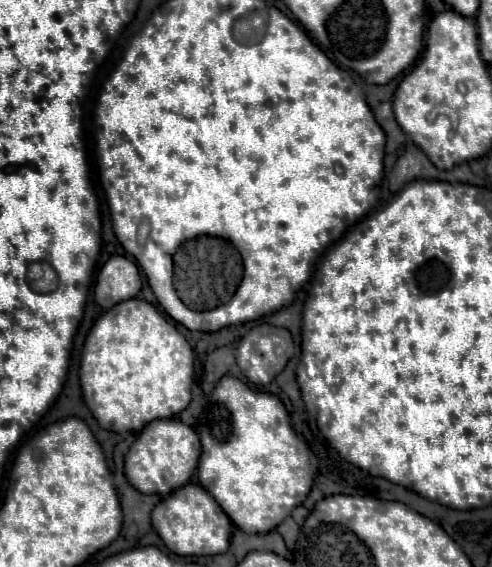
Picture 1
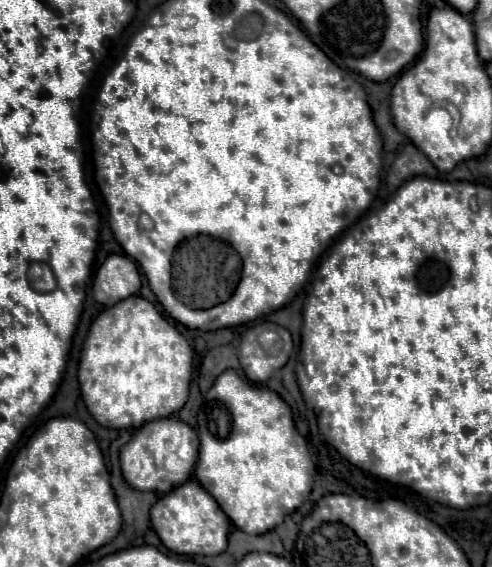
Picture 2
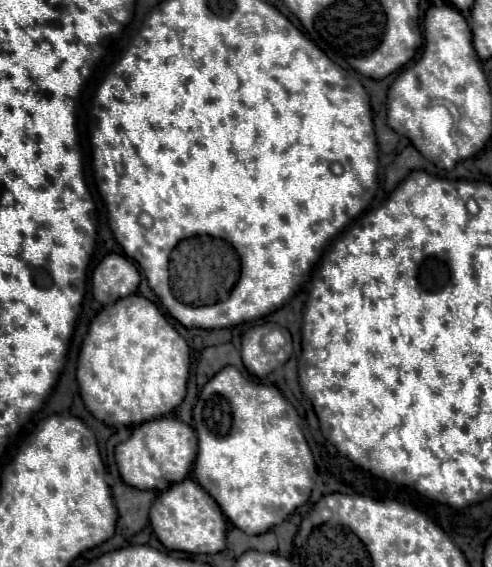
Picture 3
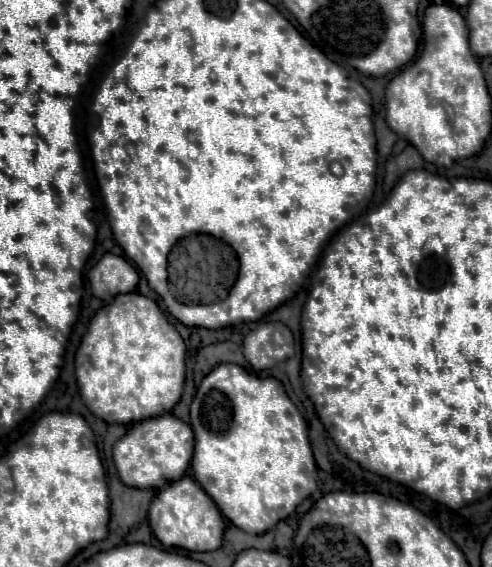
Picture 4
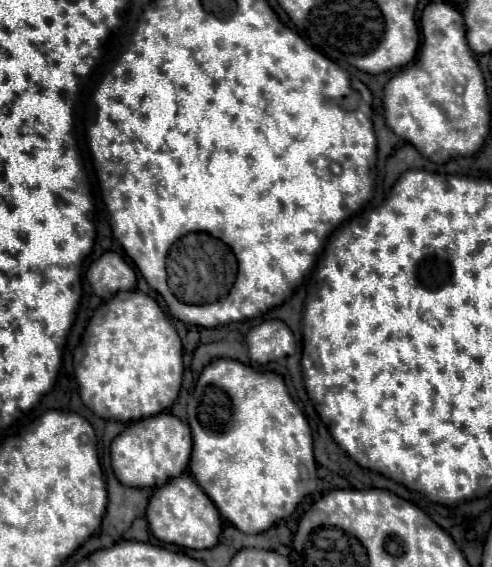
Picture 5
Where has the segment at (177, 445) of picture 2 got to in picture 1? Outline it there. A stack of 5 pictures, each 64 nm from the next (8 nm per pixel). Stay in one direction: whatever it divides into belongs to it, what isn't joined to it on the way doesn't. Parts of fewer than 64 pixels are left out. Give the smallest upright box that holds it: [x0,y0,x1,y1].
[126,420,200,494]

